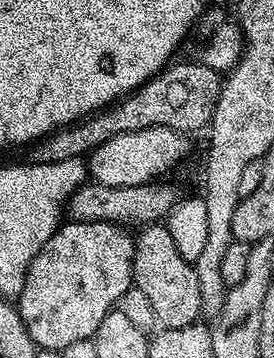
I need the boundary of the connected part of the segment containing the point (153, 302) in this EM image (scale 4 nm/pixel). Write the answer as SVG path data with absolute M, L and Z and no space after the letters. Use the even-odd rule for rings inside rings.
M147 224L140 234L134 235L135 251L131 257L131 280L134 289L143 293L149 309L155 313L160 327L169 329L185 328L200 321L201 284L194 265L177 252L173 236L169 236L166 225Z

